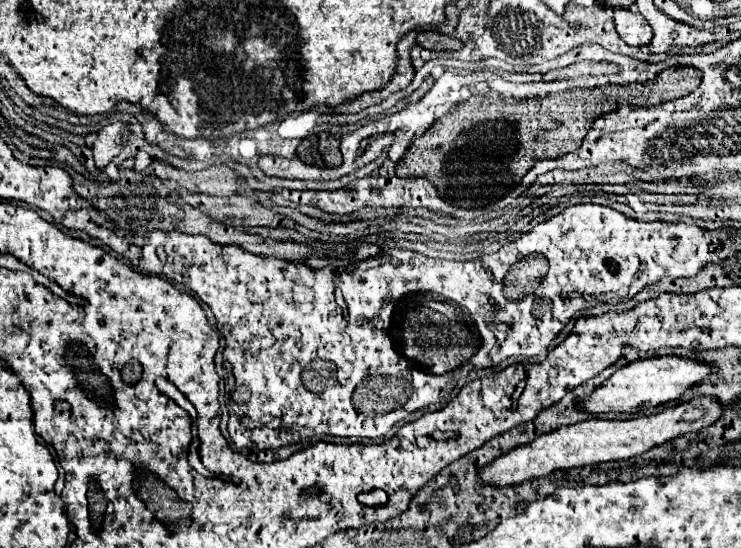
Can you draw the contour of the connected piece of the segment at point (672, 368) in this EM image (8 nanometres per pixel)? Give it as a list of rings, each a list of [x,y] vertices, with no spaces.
[[[662,356],[636,360],[632,364],[616,370],[602,386],[598,386],[590,396],[578,402],[582,412],[588,414],[604,414],[604,412],[640,412],[646,408],[660,406],[670,400],[678,400],[692,384],[700,382],[708,376],[708,368],[704,364],[696,364],[696,360],[684,360],[678,356]]]

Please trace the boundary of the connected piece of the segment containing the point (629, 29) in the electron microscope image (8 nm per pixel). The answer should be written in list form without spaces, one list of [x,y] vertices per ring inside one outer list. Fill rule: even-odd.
[[[618,8],[614,10],[614,22],[616,32],[630,46],[648,46],[652,42],[652,28],[648,28],[648,22],[638,12]]]

